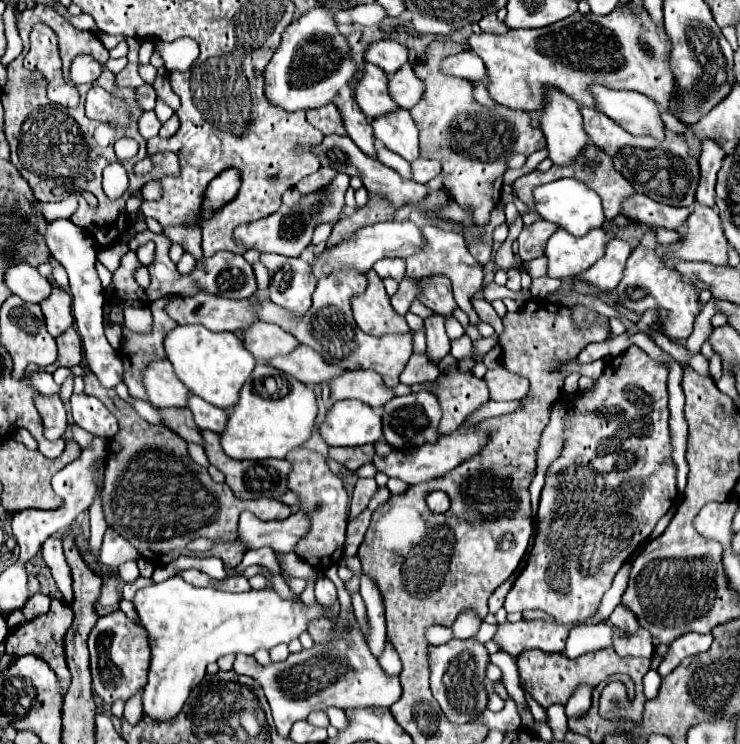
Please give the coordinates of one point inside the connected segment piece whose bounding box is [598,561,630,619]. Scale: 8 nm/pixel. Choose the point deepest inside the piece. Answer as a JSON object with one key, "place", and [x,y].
{"place":[613,596]}

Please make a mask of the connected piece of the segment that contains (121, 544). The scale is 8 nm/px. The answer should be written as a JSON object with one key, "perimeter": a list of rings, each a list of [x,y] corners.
{"perimeter":[[[112,527],[106,529],[104,543],[100,549],[100,563],[104,569],[116,571],[122,563],[138,559],[138,557],[140,557],[138,551],[126,539],[122,539],[122,535],[118,535]]]}

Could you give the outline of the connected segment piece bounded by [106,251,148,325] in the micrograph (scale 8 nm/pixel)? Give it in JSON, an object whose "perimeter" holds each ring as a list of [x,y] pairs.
{"perimeter":[[[128,251],[120,267],[112,273],[112,297],[109,302],[110,312],[106,317],[106,325],[122,325],[124,323],[124,309],[148,305],[146,291],[136,283],[134,269],[140,265],[134,251]]]}

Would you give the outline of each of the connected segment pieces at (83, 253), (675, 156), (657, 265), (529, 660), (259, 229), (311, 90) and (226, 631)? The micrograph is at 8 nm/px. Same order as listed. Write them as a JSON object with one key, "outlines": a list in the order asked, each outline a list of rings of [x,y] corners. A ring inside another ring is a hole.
{"outlines":[[[[58,219],[48,225],[44,233],[46,245],[50,249],[50,255],[66,269],[70,279],[70,293],[72,293],[72,311],[76,317],[76,327],[82,337],[84,355],[88,361],[88,369],[100,379],[104,387],[116,387],[122,383],[122,359],[118,359],[118,351],[110,347],[106,335],[104,335],[104,289],[100,283],[100,277],[94,269],[98,243],[92,239],[84,229],[76,227],[70,219]]],[[[580,107],[580,113],[584,117],[584,129],[590,135],[592,143],[612,157],[614,167],[632,183],[636,193],[674,207],[690,207],[694,203],[700,167],[698,161],[688,155],[684,137],[670,131],[666,131],[664,141],[656,141],[654,137],[634,137],[598,109]]],[[[648,229],[644,233],[640,245],[632,251],[628,265],[626,265],[624,279],[620,281],[616,291],[618,291],[620,303],[624,307],[628,307],[630,311],[644,313],[646,309],[658,309],[660,323],[662,323],[666,335],[672,339],[686,341],[694,329],[694,319],[700,313],[698,291],[696,291],[696,285],[690,279],[686,279],[686,275],[676,271],[676,267],[666,265],[666,261],[658,257],[658,253],[656,253],[658,247],[660,247],[660,243],[656,239],[656,231]]],[[[612,647],[580,655],[578,659],[568,659],[564,653],[546,653],[546,651],[540,651],[540,649],[530,649],[530,651],[520,653],[516,663],[518,663],[522,685],[532,693],[532,697],[544,709],[548,709],[554,703],[562,703],[564,705],[578,685],[588,683],[588,685],[596,687],[598,683],[606,681],[610,675],[616,675],[616,673],[628,673],[634,679],[636,691],[638,691],[638,685],[642,687],[642,677],[650,669],[650,659],[642,659],[642,657],[618,657]]],[[[340,173],[326,189],[312,193],[312,195],[304,195],[296,207],[282,205],[274,215],[268,215],[266,219],[238,227],[234,231],[234,239],[238,239],[238,243],[242,243],[246,249],[256,249],[260,253],[278,253],[278,255],[286,255],[286,257],[300,257],[304,247],[310,245],[316,225],[336,223],[340,219],[348,183],[350,183],[350,177],[346,173]]],[[[314,7],[294,19],[282,33],[282,43],[266,67],[266,97],[286,109],[316,109],[328,105],[334,95],[356,75],[346,37],[338,31],[334,15],[324,7]]],[[[170,577],[136,593],[134,605],[140,623],[148,631],[152,661],[148,683],[142,693],[144,715],[158,723],[178,717],[190,691],[204,679],[206,665],[226,653],[252,655],[258,649],[272,649],[298,639],[308,623],[326,617],[322,605],[308,607],[302,601],[284,599],[272,587],[262,591],[226,593],[214,587],[194,587],[182,577]]]]}

